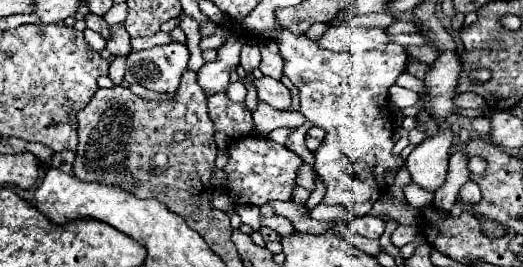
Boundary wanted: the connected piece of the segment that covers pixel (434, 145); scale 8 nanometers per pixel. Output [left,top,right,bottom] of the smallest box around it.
[406,126,454,192]

